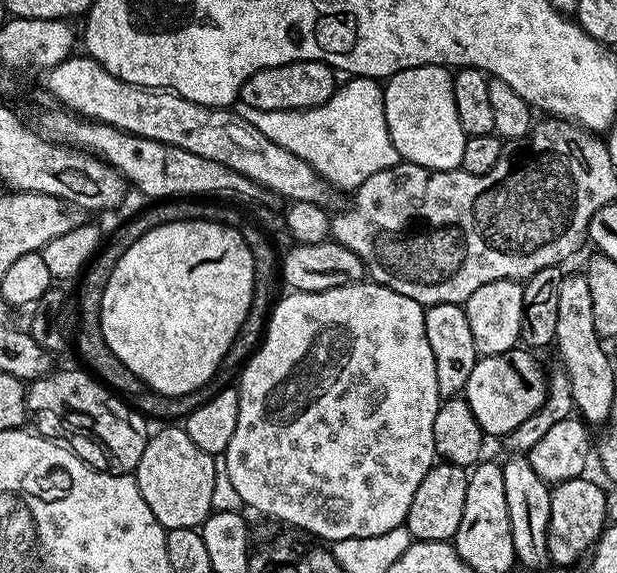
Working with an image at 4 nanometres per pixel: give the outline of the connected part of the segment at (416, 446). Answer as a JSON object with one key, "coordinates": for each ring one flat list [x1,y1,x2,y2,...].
{"coordinates":[[362,282,360,284,348,284,347,286,335,286,331,290,322,292,294,292,290,291,289,296,285,296,276,301,271,309,271,315,267,321,265,335,247,363,240,369,241,384,237,388,237,397,239,398,239,422,235,422,235,434,223,453,227,462,227,475,231,477,231,482,235,485,235,491,239,494,242,505,247,509,254,508,257,512,262,512,265,516,270,516,273,520,282,520,285,524,290,524,293,528,302,528,305,532,310,532,313,536,318,536,318,541,332,542,342,540,343,538,371,538,375,534,387,534,387,530,395,530,402,527,408,521,409,511,411,510,411,498,415,498,415,490,419,490,419,482,427,478,427,474,433,469,435,457,437,456,435,448,434,425,436,412,439,411,443,401,439,382,435,382,435,354,431,354,431,342,427,342,427,330,425,329,425,308,411,298,403,298,403,294,395,294,382,284,372,282]]}

